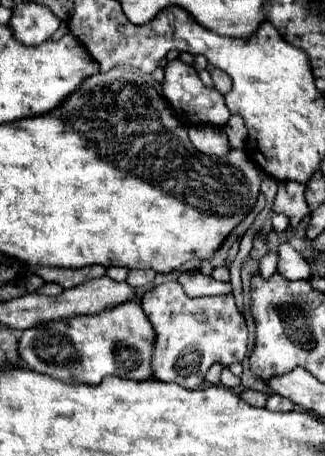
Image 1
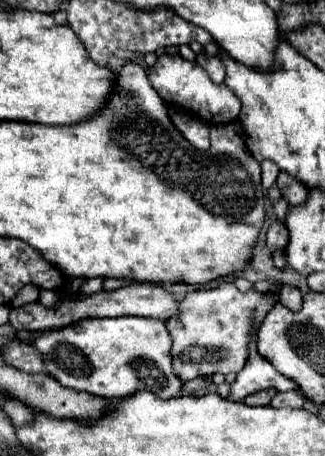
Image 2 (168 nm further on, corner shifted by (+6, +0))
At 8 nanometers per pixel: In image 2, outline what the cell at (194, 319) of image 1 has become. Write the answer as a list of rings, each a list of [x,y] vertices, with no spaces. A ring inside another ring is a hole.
[[[221,282],[211,290],[195,290],[181,300],[179,314],[167,320],[167,330],[173,340],[173,372],[179,380],[189,382],[215,372],[237,374],[247,358],[249,332],[255,326],[255,306],[259,306],[259,324],[273,306],[263,300],[263,292],[241,292],[231,282]]]

